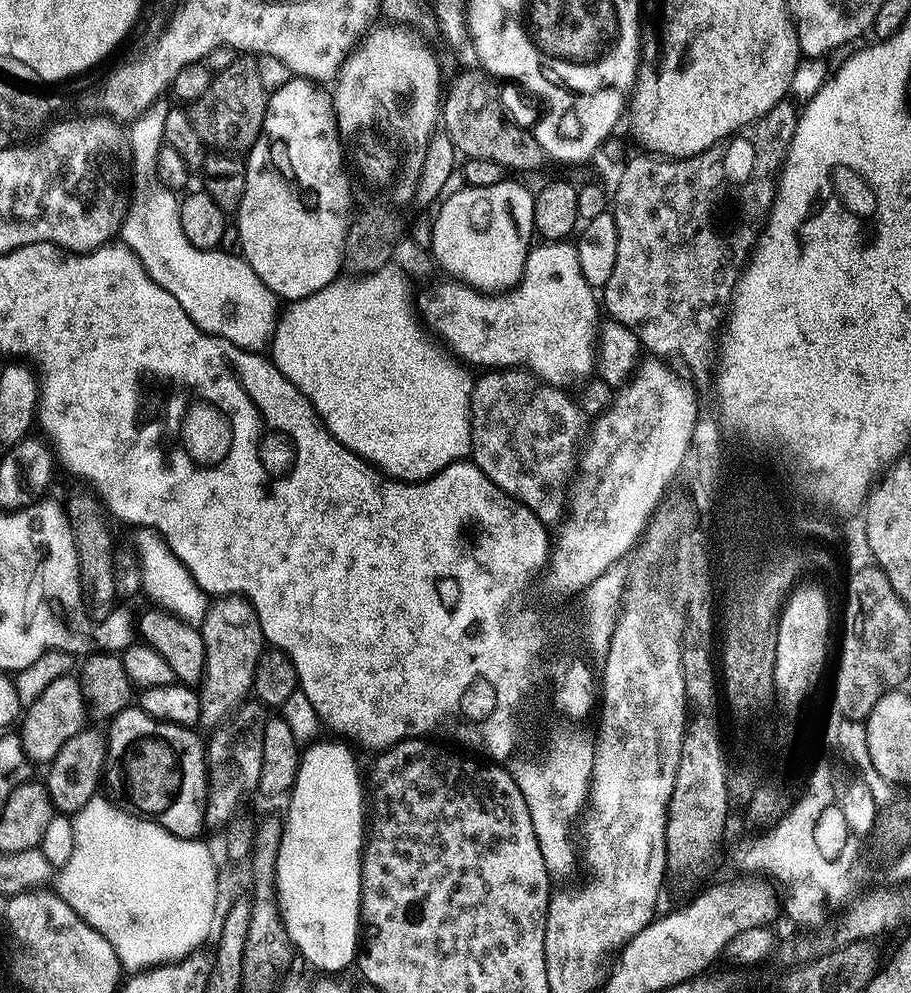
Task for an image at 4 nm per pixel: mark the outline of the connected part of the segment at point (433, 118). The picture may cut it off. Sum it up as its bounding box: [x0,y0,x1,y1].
[330,22,442,205]

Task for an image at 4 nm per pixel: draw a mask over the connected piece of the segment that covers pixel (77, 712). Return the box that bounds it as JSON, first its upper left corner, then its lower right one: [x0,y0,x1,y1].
[18,674,86,765]

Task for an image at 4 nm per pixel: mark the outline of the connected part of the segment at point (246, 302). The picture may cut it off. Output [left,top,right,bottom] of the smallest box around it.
[118,190,282,353]

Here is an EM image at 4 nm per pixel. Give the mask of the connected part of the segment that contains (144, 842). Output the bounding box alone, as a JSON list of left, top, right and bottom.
[54,794,218,970]

